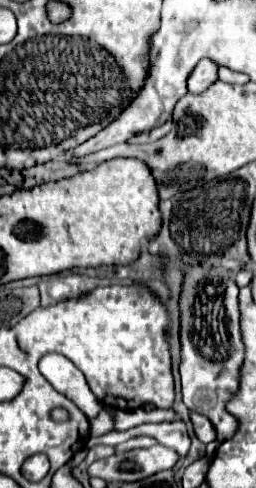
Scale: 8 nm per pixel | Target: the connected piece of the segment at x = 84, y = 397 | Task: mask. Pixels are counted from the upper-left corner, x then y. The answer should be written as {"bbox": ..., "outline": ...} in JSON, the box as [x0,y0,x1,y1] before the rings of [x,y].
{"bbox":[39,354,101,420],"outline":[[[47,354],[39,362],[39,370],[51,382],[51,386],[75,402],[89,420],[101,412],[101,402],[89,390],[83,372],[71,360],[61,354]]]}

